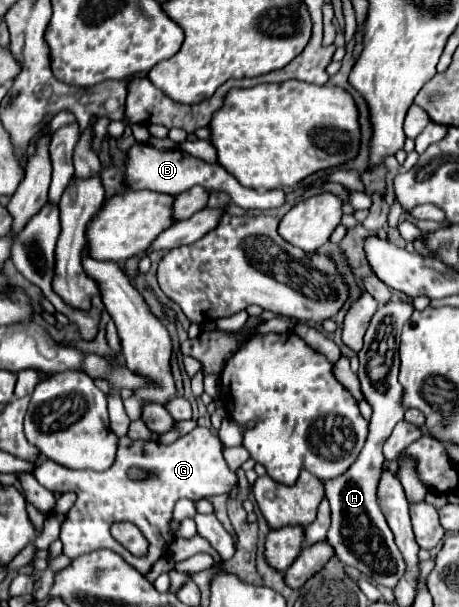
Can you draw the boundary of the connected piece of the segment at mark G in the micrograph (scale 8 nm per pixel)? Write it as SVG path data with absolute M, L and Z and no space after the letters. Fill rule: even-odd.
M197 426L193 432L173 444L161 444L153 440L131 440L123 436L117 444L117 458L113 466L105 472L71 470L47 459L41 466L35 467L33 474L38 482L50 491L65 493L73 490L77 494L73 508L65 514L65 520L61 524L63 552L71 560L93 550L109 548L121 554L141 574L149 574L159 556L163 556L173 544L169 520L177 500L201 500L215 494L225 494L231 492L231 486L237 482L237 476L229 470L223 458L219 438L211 434L209 428L201 426ZM131 466L141 468L147 478L131 480L127 474ZM115 522L131 522L141 530L141 534L149 542L149 550L145 556L133 556L111 536L111 526Z

